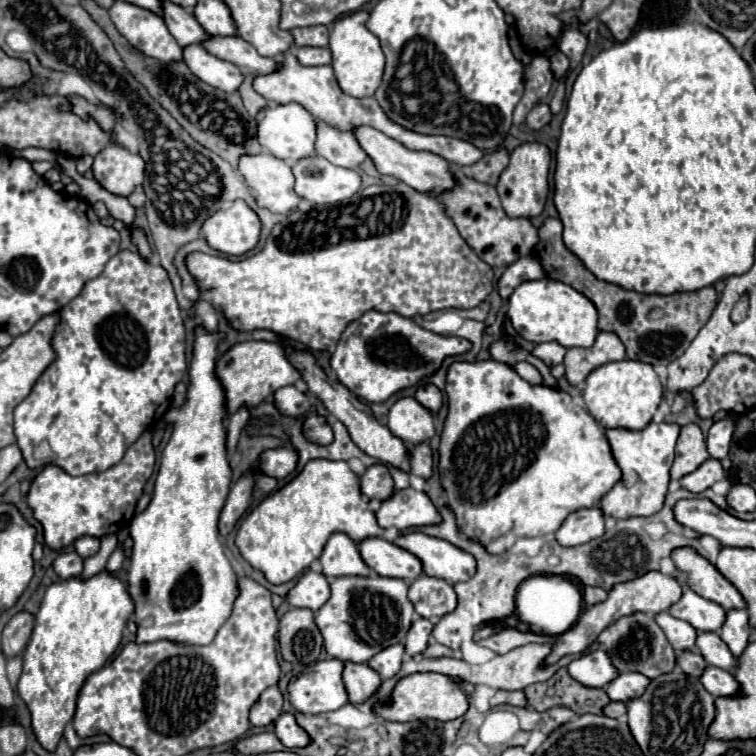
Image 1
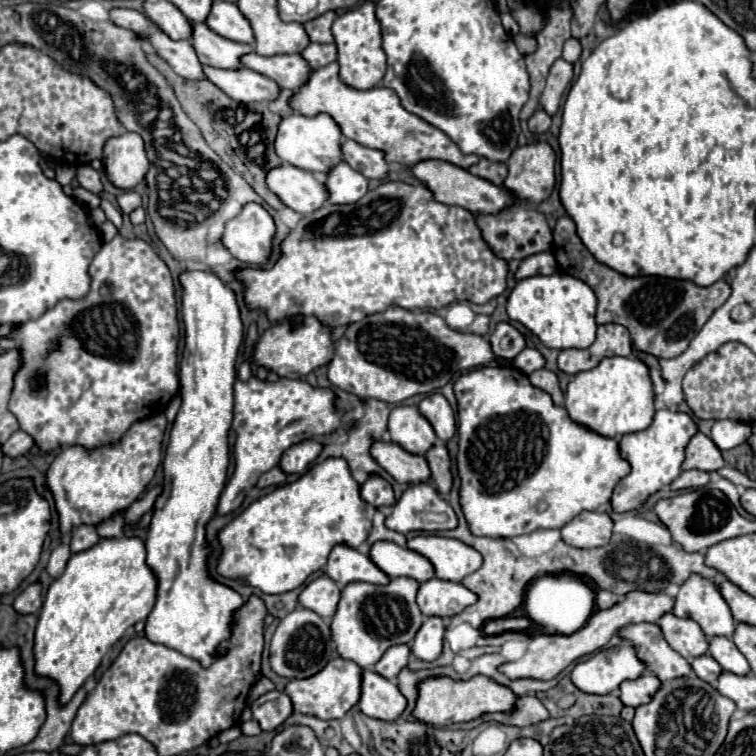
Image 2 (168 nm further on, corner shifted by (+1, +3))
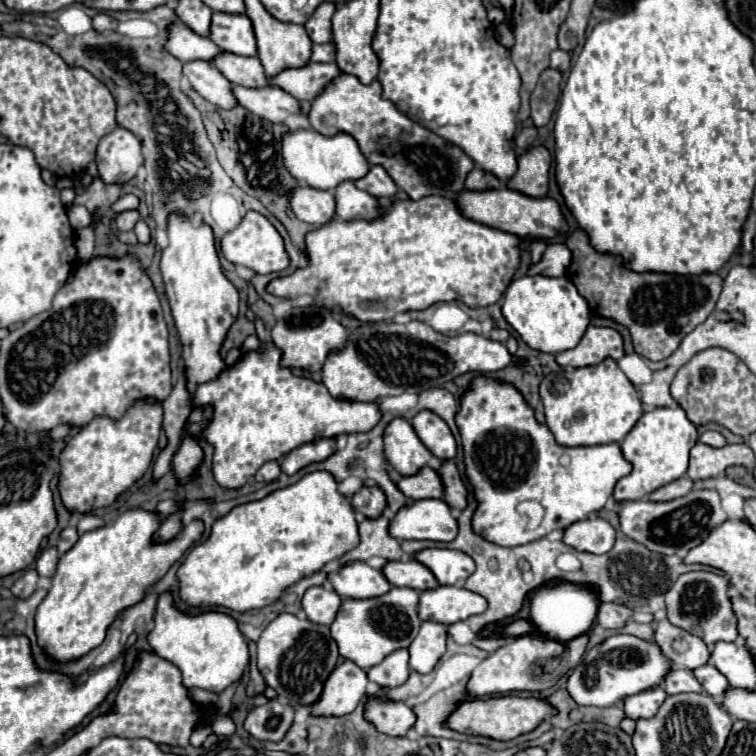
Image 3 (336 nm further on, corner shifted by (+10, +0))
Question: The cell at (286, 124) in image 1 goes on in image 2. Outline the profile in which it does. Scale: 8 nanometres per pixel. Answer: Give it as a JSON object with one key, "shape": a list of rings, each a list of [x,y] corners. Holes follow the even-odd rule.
{"shape":[[[326,113],[316,115],[316,117],[306,117],[306,115],[288,115],[282,119],[278,135],[276,135],[276,153],[284,163],[290,163],[294,167],[312,171],[312,173],[330,173],[334,165],[342,163],[342,129],[334,119]]]}

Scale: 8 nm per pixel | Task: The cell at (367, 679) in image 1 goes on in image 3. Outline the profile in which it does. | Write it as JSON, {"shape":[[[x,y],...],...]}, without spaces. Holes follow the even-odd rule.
{"shape":[[[381,694],[381,696],[367,696],[365,720],[371,722],[383,734],[405,736],[415,722],[415,714],[405,702],[391,700],[385,694]]]}

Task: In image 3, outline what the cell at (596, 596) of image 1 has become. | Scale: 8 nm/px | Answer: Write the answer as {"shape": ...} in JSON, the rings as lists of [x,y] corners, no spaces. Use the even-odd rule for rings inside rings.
{"shape":[[[601,602],[599,604],[599,612],[597,612],[597,622],[603,628],[623,628],[623,624],[629,620],[631,610],[621,606],[621,604],[613,604],[613,602]]]}

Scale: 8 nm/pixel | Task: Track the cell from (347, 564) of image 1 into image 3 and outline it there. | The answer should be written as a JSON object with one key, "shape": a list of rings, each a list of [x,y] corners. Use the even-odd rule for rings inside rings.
{"shape":[[[349,562],[337,572],[327,574],[327,580],[341,598],[375,598],[391,588],[383,572],[365,562]]]}

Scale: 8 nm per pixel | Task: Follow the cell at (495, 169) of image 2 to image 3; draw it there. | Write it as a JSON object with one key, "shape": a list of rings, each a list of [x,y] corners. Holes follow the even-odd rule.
{"shape":[[[475,166],[465,180],[467,190],[489,190],[489,188],[499,188],[499,186],[501,186],[501,180],[479,166]]]}

